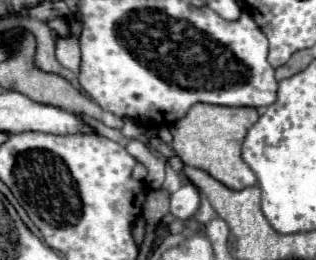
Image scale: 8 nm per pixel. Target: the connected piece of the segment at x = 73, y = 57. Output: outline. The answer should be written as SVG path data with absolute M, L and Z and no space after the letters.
M71 34L69 38L59 38L57 40L57 60L69 68L71 72L79 74L81 68L81 56L79 56L79 42L75 40L75 36Z

